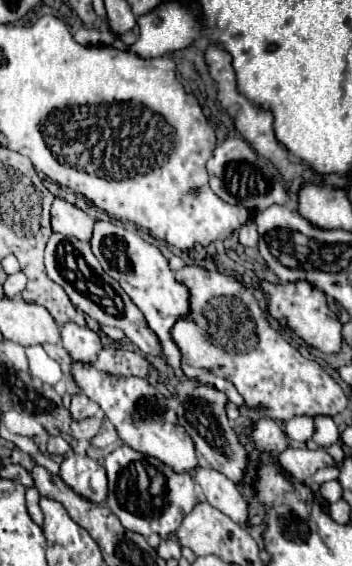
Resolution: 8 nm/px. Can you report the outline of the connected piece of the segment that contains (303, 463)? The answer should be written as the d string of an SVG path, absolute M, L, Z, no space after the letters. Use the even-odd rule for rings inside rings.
M287 448L281 456L279 456L279 464L285 468L285 472L289 472L291 476L295 476L301 482L309 482L309 478L327 466L335 466L333 456L323 450L309 450L309 448Z

